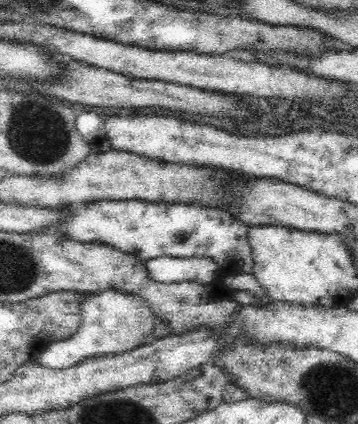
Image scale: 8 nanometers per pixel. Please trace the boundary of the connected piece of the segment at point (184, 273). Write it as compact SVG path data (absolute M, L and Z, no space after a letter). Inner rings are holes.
M169 256L156 257L145 262L147 275L157 283L198 283L211 284L219 269L216 265L199 257L195 259L174 258Z

